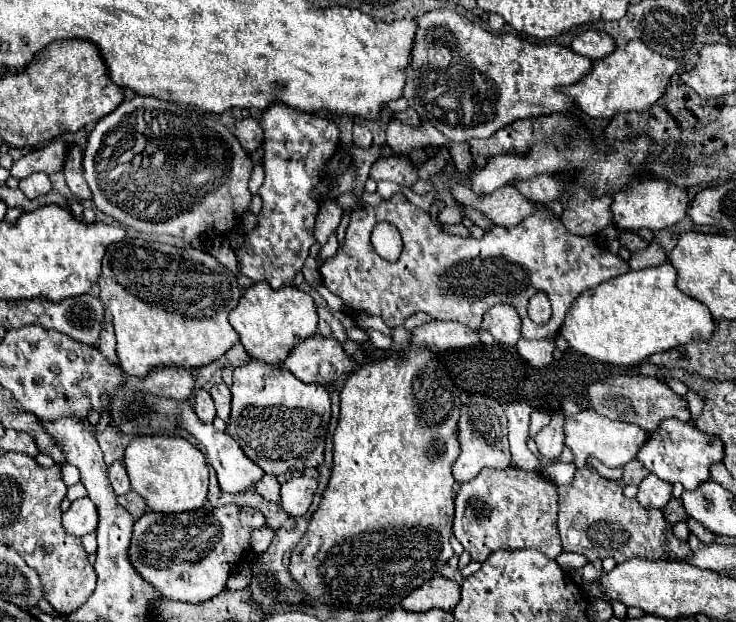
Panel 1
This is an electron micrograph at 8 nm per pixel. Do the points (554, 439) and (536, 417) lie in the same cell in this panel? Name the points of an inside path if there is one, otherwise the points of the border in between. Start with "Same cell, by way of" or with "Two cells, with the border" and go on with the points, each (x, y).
Two cells, with the border (537, 434), (539, 433), (539, 430), (542, 430), (543, 428), (545, 428), (545, 426), (547, 426), (547, 424), (549, 424), (552, 415)

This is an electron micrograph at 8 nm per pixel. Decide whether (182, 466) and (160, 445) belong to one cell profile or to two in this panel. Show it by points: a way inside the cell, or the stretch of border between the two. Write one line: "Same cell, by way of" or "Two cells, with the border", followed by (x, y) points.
Same cell, by way of (170, 452)

